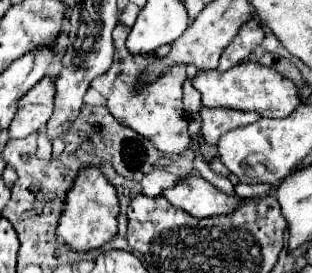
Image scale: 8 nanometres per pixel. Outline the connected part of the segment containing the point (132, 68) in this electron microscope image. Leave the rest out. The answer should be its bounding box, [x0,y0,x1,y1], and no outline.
[90,23,190,155]

